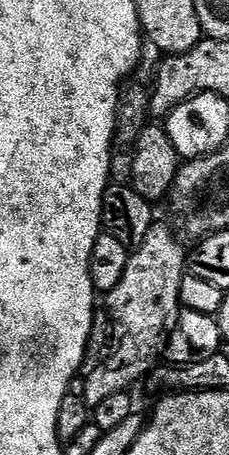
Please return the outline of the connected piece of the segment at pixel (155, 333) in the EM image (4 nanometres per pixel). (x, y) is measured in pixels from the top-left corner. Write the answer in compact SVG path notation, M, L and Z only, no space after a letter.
M161 223L153 224L151 231L147 231L147 239L143 239L139 248L130 252L127 271L123 274L123 279L119 279L118 285L107 294L109 317L113 320L113 342L109 345L109 354L89 374L88 372L84 374L86 377L83 392L85 402L89 407L103 403L103 399L108 399L111 395L119 395L132 390L134 388L132 385L141 376L142 380L150 372L154 364L153 356L156 353L158 356L159 346L182 308L179 287L187 272L187 249L177 242L178 234L172 228L170 229Z

